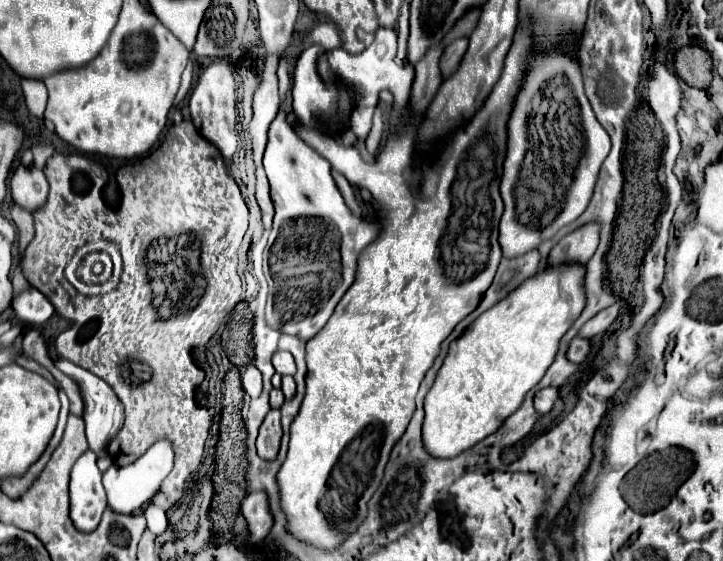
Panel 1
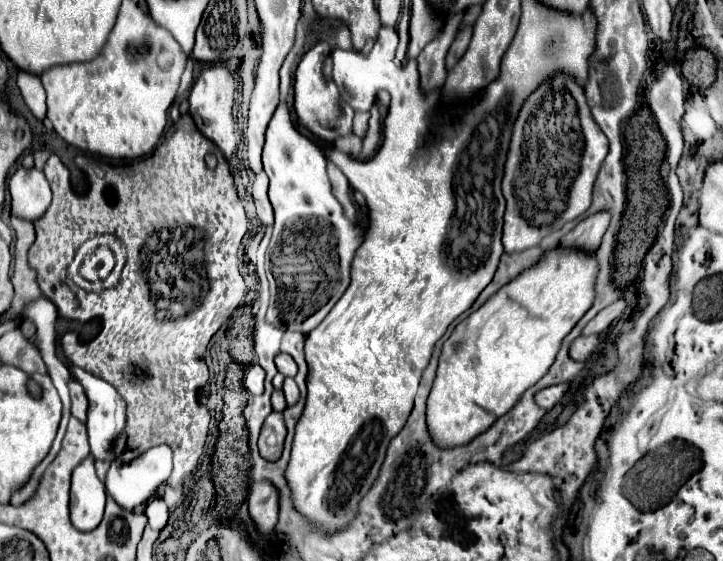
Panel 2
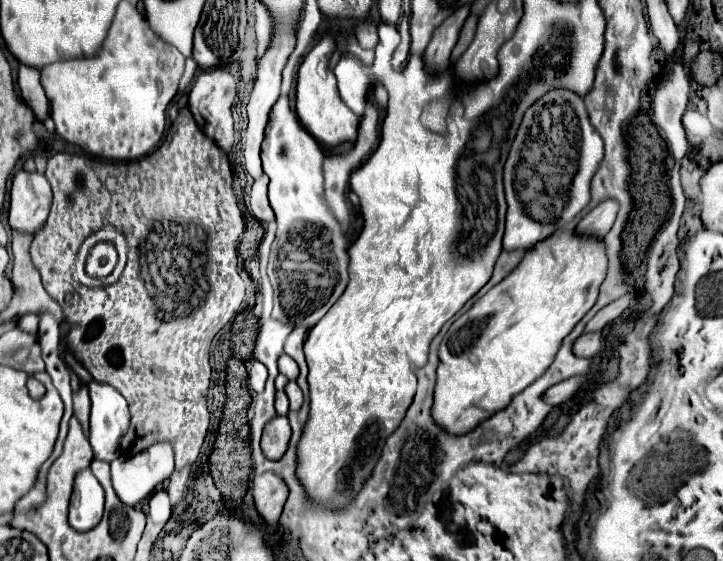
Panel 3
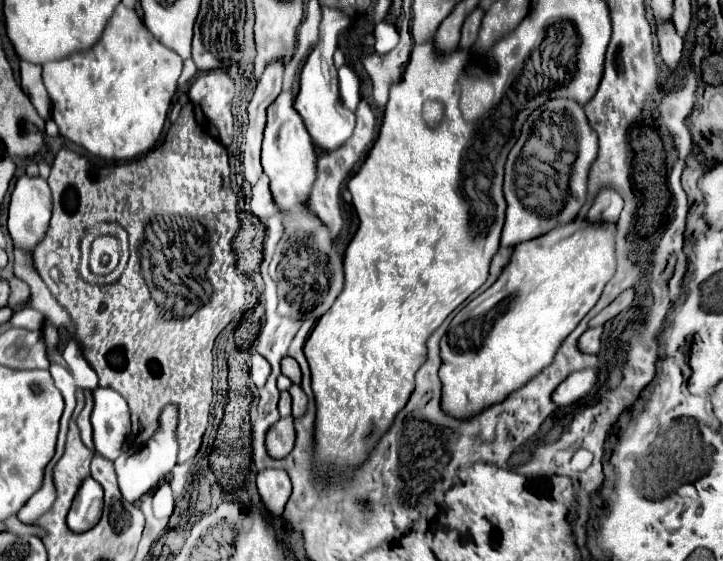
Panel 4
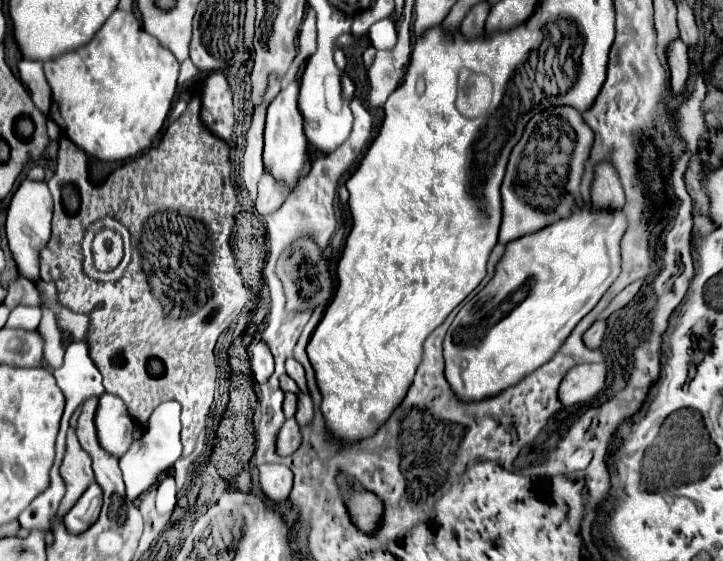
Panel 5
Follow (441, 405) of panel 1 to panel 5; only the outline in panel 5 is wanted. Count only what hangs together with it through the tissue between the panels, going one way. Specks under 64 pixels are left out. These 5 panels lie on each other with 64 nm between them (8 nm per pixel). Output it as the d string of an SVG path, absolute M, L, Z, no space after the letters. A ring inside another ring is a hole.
M584 204L580 208L574 206L574 212L566 220L558 220L530 236L522 236L506 244L506 252L498 260L492 280L474 296L474 300L462 306L444 338L446 380L456 396L466 402L484 400L516 384L522 376L548 362L582 316L598 304L612 282L620 276L620 240L624 232L624 210L594 212L592 204Z

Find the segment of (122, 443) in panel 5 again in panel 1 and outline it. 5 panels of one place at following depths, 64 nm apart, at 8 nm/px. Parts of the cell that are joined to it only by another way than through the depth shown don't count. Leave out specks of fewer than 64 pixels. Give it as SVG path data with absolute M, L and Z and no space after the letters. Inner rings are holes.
M60 358L56 362L58 370L64 372L66 376L70 376L78 386L80 386L80 392L82 392L82 398L84 398L84 422L86 422L86 438L88 438L88 444L90 444L90 450L102 458L108 454L108 444L110 440L120 432L122 428L122 420L124 420L124 408L122 408L122 402L118 400L118 396L114 394L114 390L98 376L94 376L92 372L88 370L82 370L80 366Z

